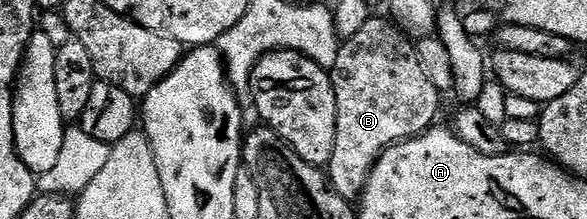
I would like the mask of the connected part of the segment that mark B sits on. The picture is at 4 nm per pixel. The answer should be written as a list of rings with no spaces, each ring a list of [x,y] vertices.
[[[371,16],[360,32],[339,45],[336,64],[329,75],[336,92],[336,148],[332,148],[328,177],[332,189],[344,201],[353,203],[361,199],[370,169],[389,146],[416,138],[435,125],[440,92],[436,84],[428,80],[428,72],[424,72],[417,45],[394,22],[378,16]]]

